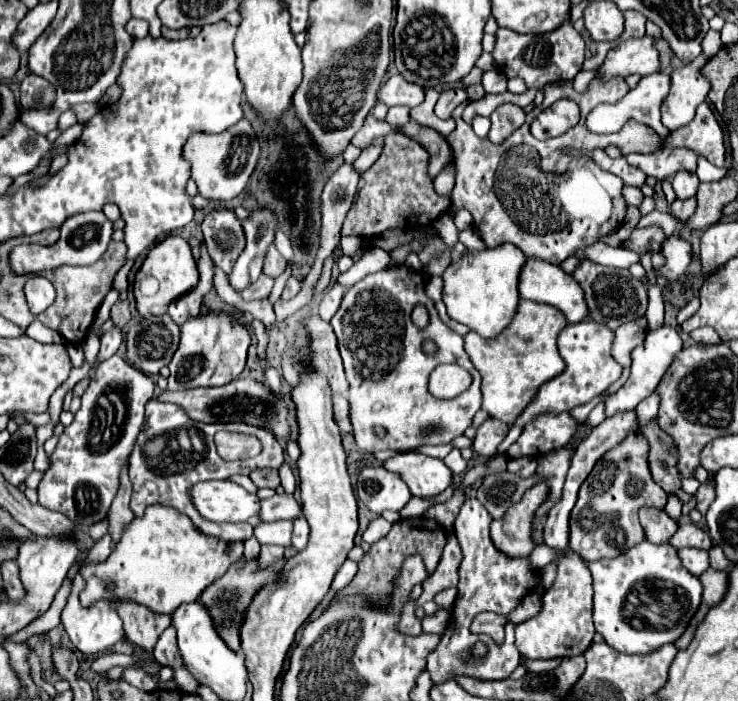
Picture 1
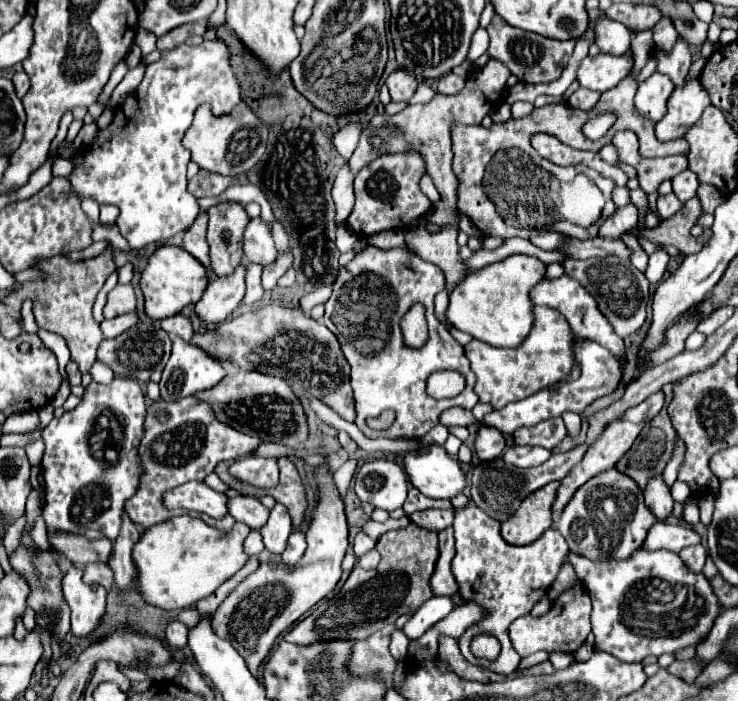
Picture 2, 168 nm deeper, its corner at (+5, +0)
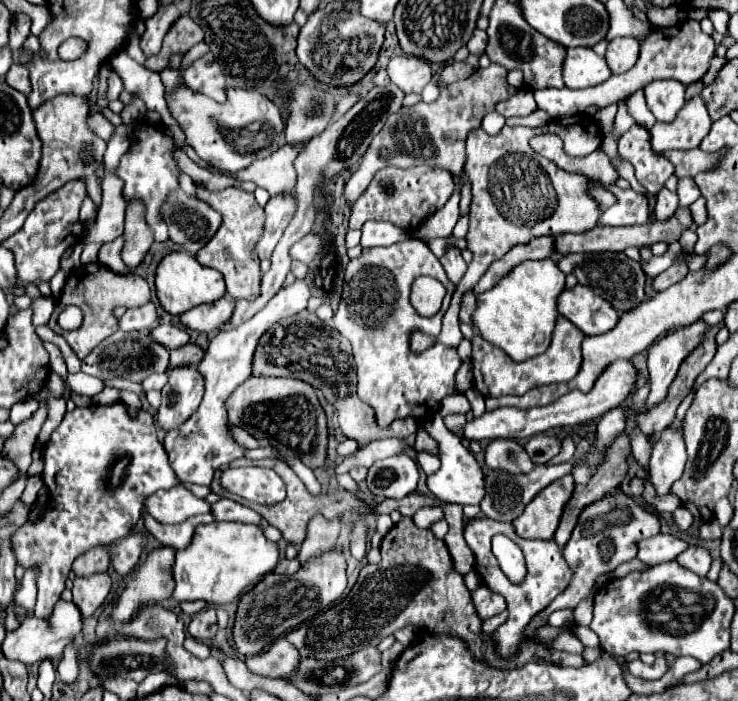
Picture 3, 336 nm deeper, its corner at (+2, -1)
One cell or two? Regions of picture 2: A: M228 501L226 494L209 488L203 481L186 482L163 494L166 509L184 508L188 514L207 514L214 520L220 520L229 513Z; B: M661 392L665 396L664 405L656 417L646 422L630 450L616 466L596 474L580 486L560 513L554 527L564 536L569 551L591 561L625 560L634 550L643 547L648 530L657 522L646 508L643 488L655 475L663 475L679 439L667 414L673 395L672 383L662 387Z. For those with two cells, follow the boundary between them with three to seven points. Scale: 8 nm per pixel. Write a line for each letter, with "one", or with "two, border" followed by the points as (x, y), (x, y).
A: one
B: two, border (615, 466), (629, 475), (642, 489)

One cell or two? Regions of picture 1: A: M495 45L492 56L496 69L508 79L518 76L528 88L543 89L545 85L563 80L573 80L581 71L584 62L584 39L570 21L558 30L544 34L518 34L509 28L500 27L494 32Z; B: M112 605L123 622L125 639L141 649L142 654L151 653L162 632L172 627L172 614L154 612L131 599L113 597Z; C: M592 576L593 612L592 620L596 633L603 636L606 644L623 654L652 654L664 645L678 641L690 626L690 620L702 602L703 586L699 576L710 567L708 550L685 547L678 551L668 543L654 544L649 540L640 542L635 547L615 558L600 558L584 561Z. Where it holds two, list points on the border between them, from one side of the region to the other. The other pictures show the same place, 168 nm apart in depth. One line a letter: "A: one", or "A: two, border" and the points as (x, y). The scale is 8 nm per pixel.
A: one
B: one
C: two, border (678, 551), (677, 555), (682, 564), (691, 573), (698, 576)

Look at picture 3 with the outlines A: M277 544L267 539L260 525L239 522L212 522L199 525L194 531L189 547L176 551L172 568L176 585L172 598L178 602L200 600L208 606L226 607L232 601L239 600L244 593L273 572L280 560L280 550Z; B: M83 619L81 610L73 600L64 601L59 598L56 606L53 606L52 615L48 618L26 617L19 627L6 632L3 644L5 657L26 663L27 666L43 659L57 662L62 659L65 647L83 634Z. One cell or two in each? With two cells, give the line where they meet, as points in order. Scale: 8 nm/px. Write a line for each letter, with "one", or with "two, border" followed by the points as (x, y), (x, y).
A: one
B: one

